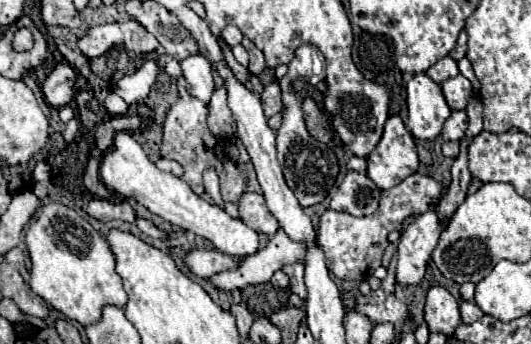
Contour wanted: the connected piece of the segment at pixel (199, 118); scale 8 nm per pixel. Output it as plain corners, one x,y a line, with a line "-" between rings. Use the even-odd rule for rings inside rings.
177,79
177,87
179,87
179,101
171,107
167,121
165,121
165,135
163,135
163,143
161,143
161,155
167,159
175,159
185,167
185,175
181,177
197,195
205,193
203,187
203,171
207,167
213,167
221,179
221,195
223,201
239,201
239,195
245,193
247,187
247,179
241,175
241,171
237,171
237,165
225,157
225,147
223,147
223,139
215,137
205,119
207,119
207,107
203,101
197,101
195,97
189,95
185,81

